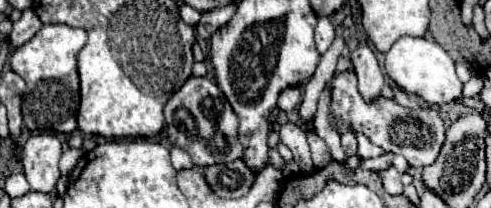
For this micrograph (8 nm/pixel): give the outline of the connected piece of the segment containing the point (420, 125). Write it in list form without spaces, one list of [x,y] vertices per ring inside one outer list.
[[[354,71],[334,73],[334,77],[328,81],[326,87],[330,89],[330,113],[342,125],[350,127],[354,133],[366,135],[374,145],[382,147],[386,153],[406,157],[410,167],[426,167],[436,161],[446,133],[444,121],[436,109],[432,107],[408,109],[398,105],[394,99],[382,95],[370,103],[362,99]]]

